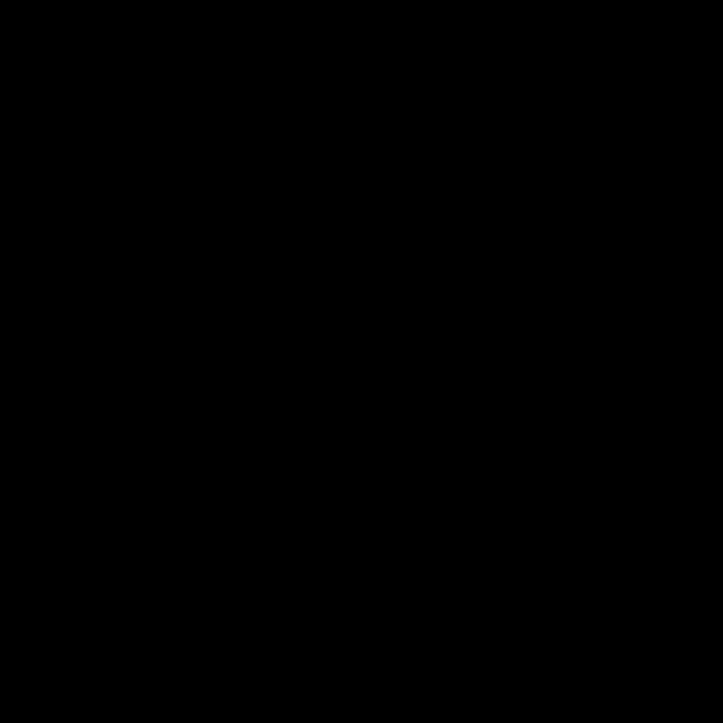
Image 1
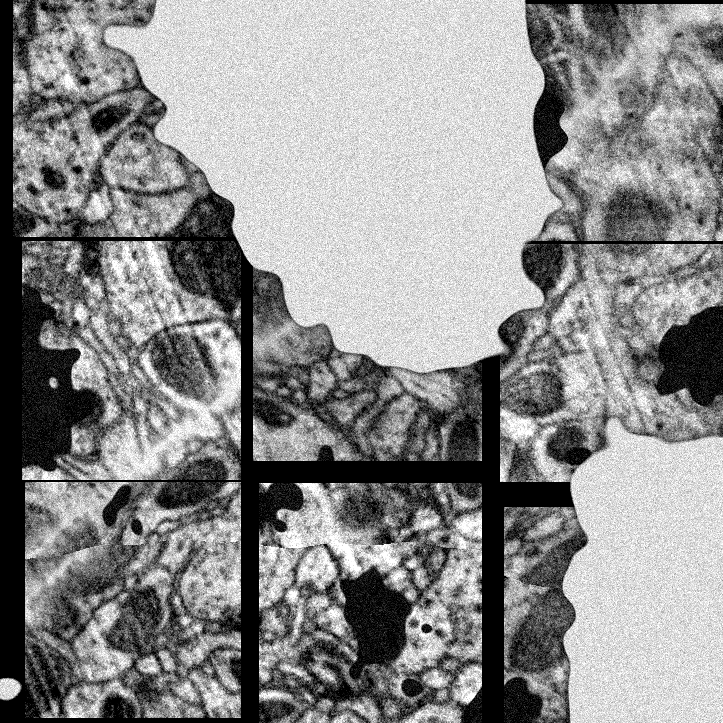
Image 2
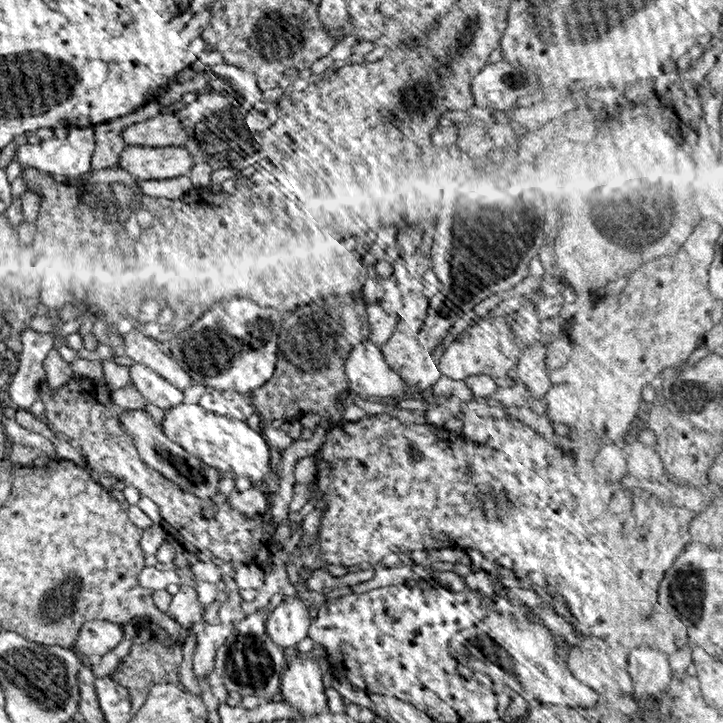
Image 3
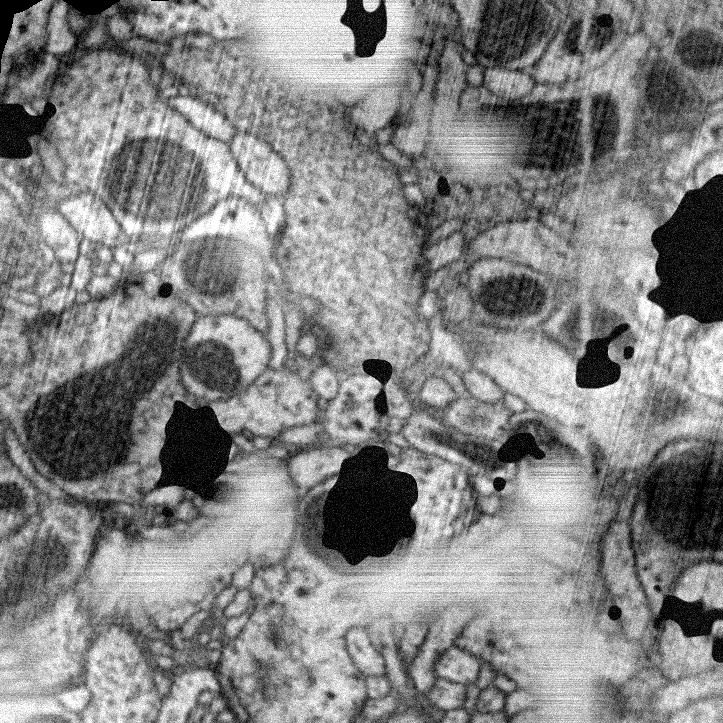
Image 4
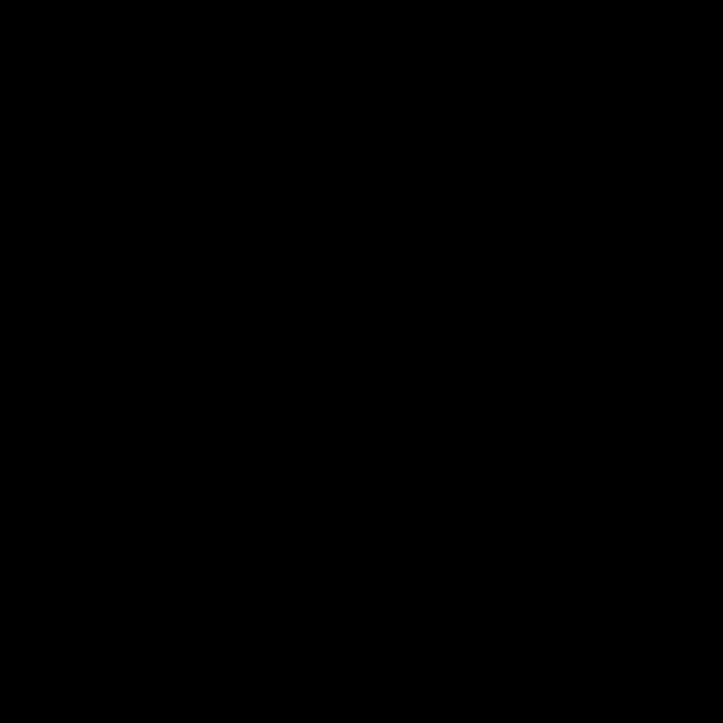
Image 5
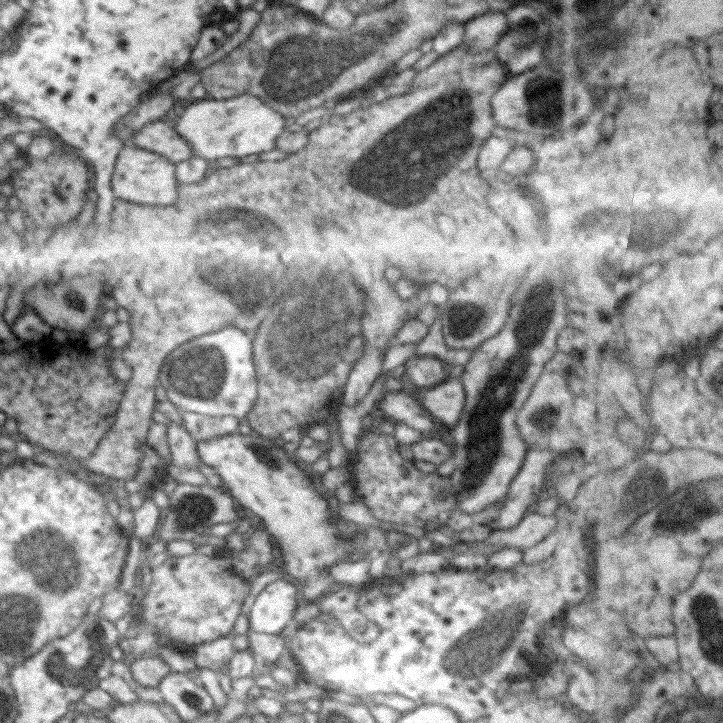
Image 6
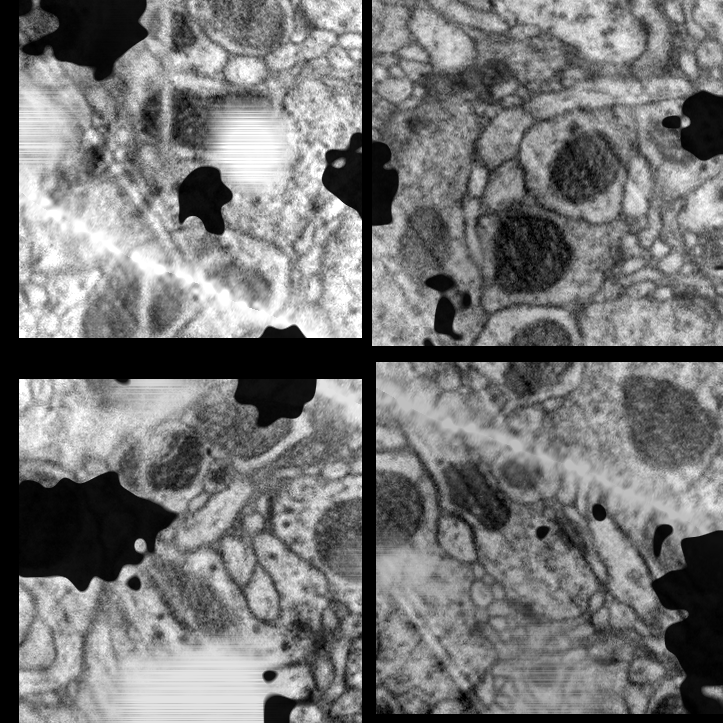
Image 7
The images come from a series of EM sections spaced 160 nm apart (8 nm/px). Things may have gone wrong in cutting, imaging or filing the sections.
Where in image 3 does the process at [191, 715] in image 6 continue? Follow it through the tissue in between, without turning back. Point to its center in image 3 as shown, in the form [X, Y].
[210, 637]

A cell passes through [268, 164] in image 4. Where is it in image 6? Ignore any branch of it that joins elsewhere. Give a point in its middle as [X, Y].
[158, 137]

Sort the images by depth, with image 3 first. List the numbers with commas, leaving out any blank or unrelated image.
3, 6, 2, 7, 4

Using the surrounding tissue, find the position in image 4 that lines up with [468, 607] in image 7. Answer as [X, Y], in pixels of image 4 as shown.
[257, 622]

